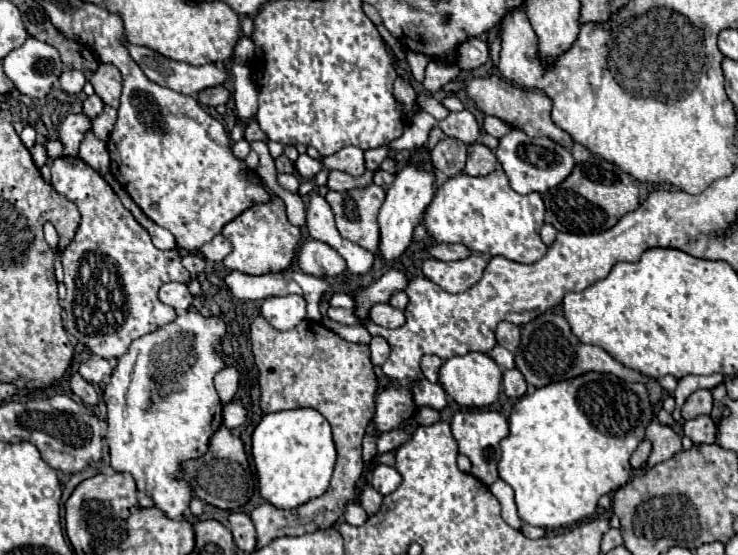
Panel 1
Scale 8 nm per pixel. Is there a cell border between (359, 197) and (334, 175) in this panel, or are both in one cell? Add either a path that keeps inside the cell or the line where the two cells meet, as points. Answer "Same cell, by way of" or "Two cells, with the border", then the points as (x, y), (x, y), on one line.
Two cells, with the border (329, 191), (345, 192), (353, 190), (354, 188), (366, 187), (368, 184), (373, 183)

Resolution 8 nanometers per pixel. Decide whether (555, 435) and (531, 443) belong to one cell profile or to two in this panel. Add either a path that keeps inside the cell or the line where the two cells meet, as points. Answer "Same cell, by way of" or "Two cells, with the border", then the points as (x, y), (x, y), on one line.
Same cell, by way of (531, 436)

